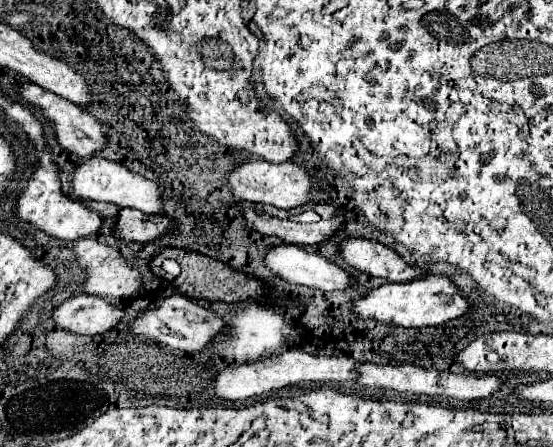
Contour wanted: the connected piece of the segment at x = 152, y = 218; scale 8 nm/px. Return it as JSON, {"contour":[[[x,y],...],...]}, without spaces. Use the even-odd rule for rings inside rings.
{"contour":[[[119,209],[113,225],[113,237],[123,241],[153,241],[171,227],[171,221],[161,215],[143,215],[135,209]]]}

